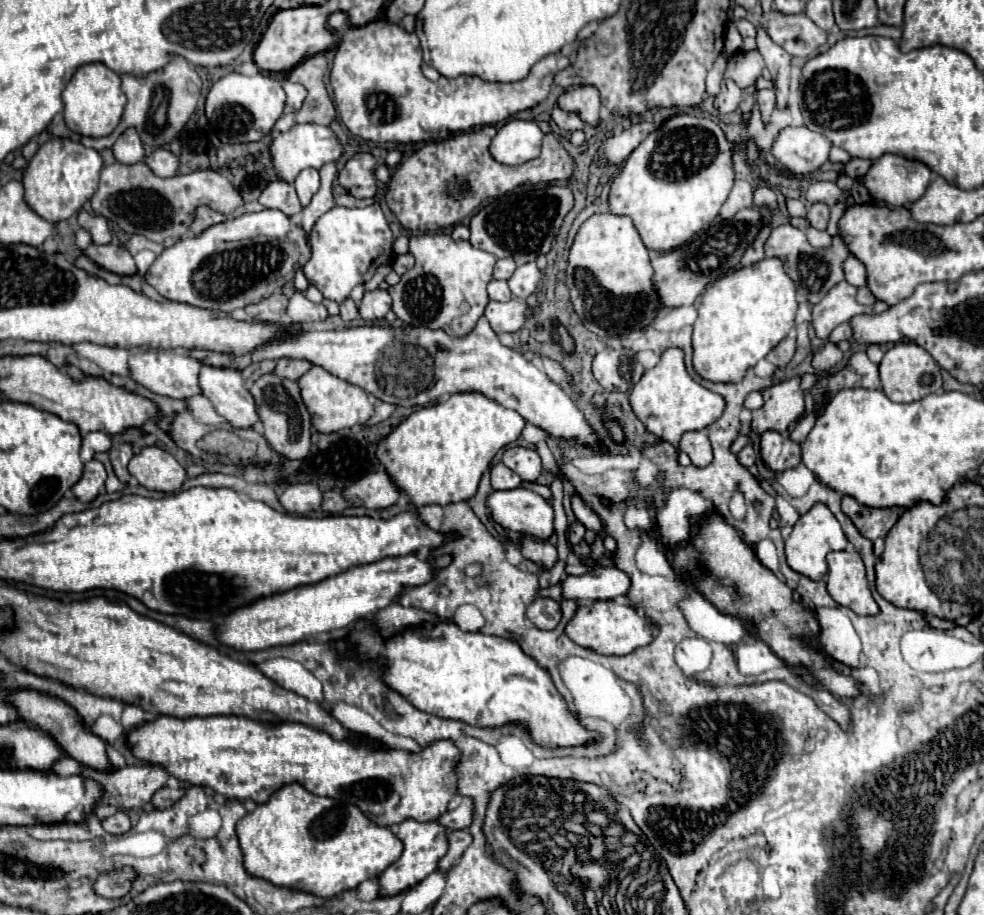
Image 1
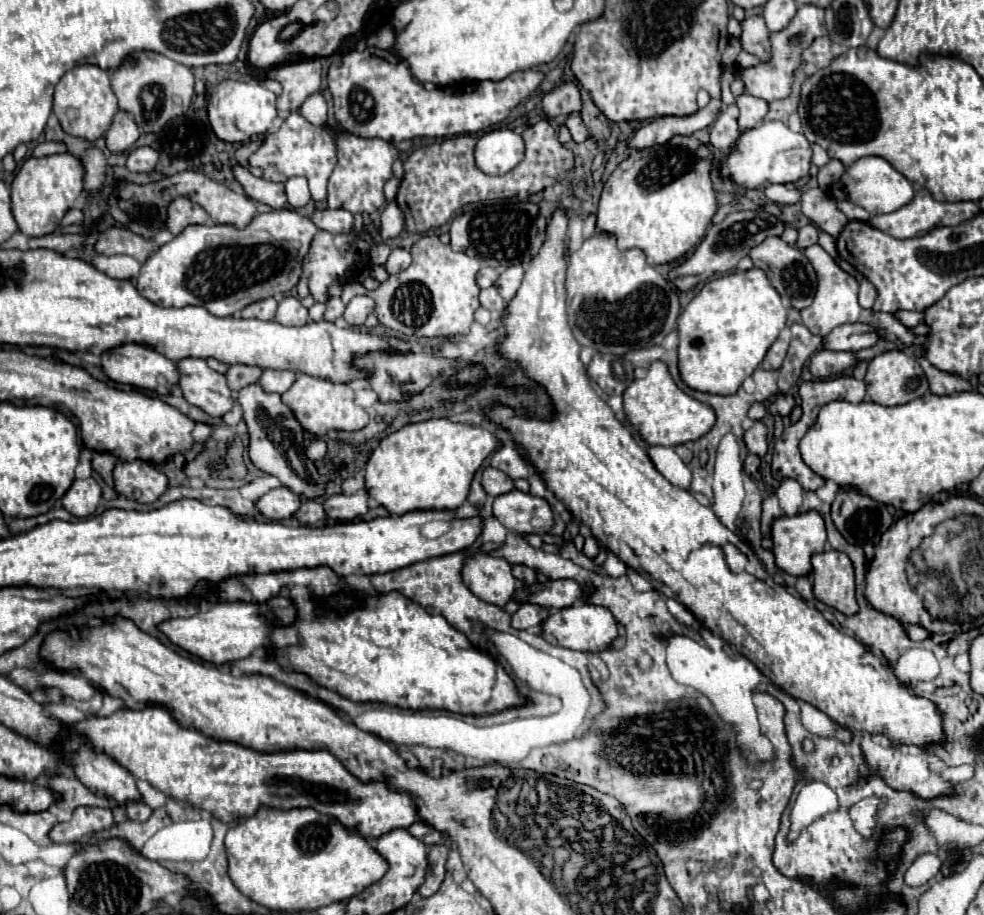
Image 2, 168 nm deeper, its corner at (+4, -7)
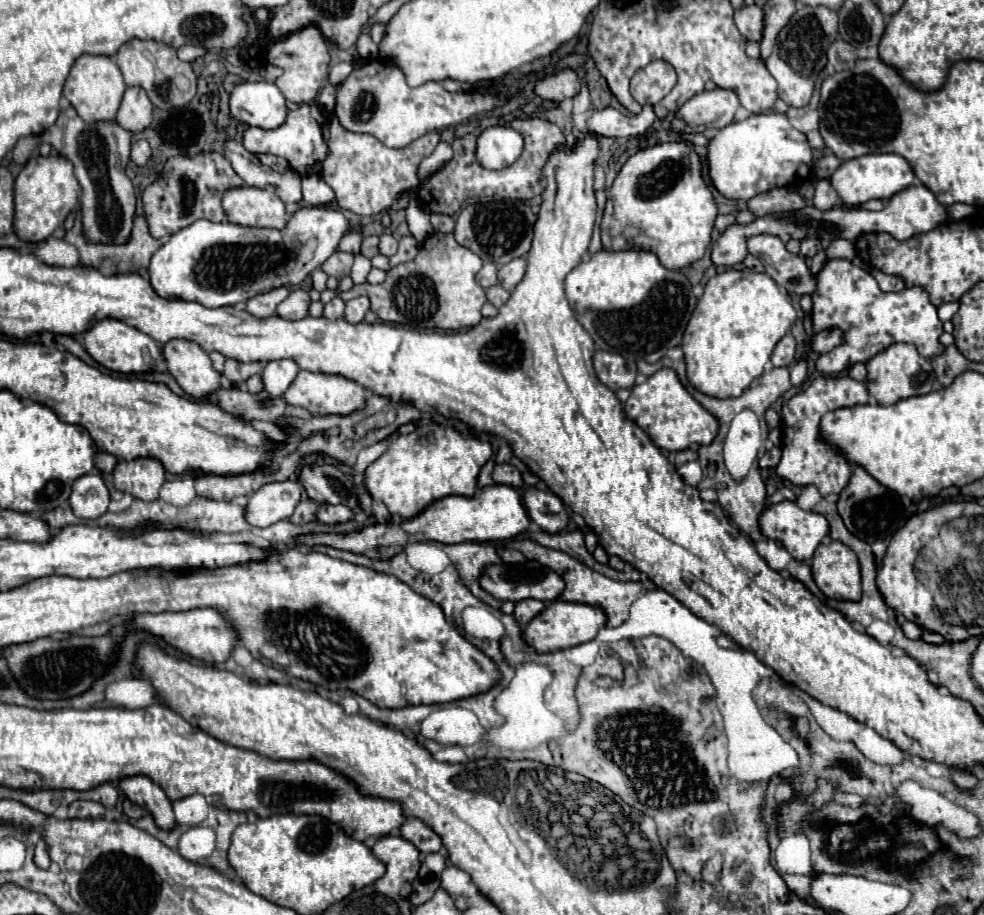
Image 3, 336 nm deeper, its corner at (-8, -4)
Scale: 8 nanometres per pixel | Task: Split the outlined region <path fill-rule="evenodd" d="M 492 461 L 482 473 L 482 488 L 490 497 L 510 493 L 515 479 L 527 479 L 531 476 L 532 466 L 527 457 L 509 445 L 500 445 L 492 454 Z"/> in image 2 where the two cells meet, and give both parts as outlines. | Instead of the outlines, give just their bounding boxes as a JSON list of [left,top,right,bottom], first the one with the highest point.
[[490,445,532,479],[482,466,514,497]]

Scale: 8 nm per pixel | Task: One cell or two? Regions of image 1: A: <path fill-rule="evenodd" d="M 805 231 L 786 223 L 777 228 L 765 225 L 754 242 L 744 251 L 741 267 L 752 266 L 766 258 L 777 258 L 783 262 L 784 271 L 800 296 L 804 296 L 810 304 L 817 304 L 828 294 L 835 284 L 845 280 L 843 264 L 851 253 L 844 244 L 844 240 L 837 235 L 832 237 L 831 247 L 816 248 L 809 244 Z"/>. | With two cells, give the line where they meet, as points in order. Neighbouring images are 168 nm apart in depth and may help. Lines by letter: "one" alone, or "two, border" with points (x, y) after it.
A: two, border (771, 227), (769, 234), (763, 242), (765, 256)

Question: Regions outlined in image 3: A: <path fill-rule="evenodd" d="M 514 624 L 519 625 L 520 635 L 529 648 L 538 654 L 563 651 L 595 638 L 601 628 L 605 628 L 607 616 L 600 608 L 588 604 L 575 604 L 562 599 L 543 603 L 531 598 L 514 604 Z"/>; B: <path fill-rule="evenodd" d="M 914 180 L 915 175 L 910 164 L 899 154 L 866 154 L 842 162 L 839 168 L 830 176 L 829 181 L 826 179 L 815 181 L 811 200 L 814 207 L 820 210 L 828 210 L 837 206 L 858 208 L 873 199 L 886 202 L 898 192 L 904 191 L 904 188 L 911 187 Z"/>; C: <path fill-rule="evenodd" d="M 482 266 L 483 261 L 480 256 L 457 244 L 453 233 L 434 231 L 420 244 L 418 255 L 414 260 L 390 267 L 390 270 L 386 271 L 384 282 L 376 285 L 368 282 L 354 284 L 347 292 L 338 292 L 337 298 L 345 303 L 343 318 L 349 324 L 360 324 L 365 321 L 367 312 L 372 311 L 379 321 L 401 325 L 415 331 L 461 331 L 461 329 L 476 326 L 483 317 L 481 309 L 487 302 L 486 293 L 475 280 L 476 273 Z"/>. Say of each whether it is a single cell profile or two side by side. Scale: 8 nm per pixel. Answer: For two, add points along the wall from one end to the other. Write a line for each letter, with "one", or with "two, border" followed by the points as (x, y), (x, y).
A: two, border (546, 603), (541, 611), (520, 628)
B: two, border (829, 181), (829, 185), (840, 198), (842, 205)
C: two, border (344, 302), (351, 297), (364, 295), (369, 301), (370, 310)

